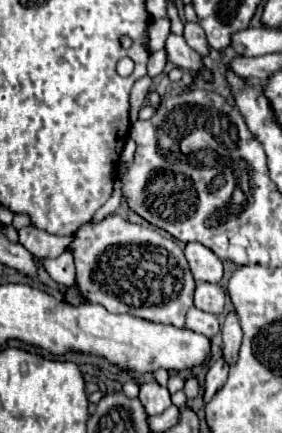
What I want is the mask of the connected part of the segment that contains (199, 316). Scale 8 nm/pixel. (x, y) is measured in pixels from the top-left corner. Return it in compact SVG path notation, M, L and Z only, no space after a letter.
M192 307L186 315L186 327L194 333L200 333L200 335L206 335L206 337L212 337L218 333L218 317L212 315L212 313L204 313L196 307Z

